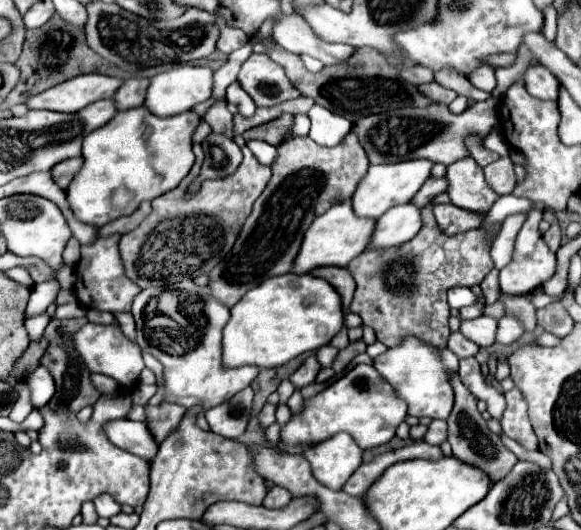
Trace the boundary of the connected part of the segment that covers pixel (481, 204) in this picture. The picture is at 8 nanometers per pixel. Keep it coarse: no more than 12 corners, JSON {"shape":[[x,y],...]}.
{"shape":[[473,157],[447,167],[453,205],[489,211],[499,197]]}

